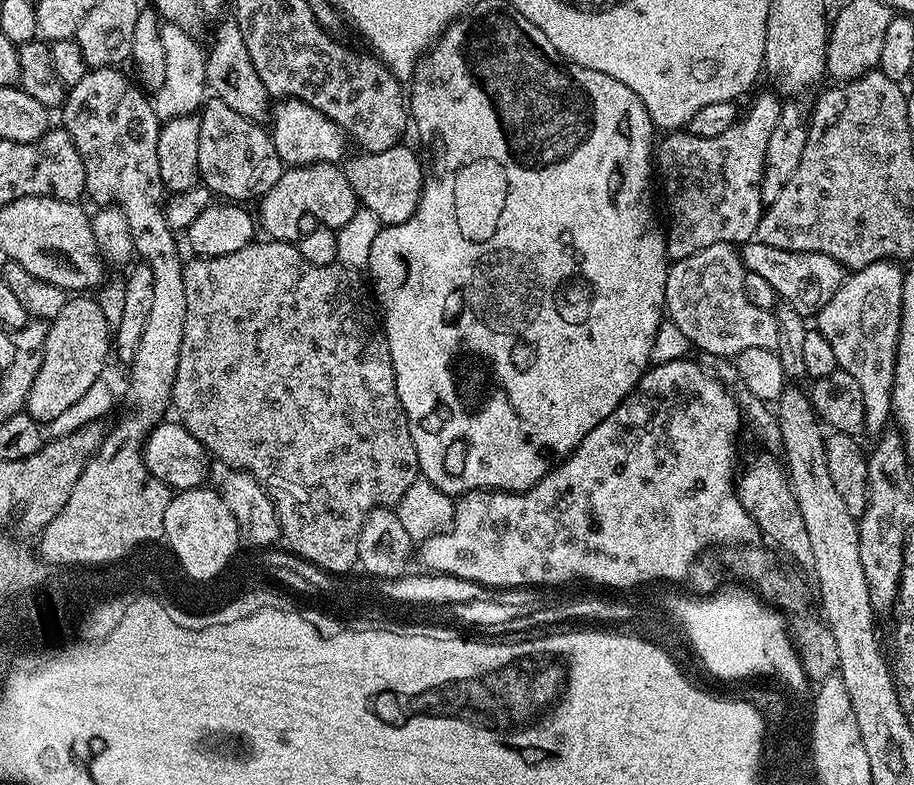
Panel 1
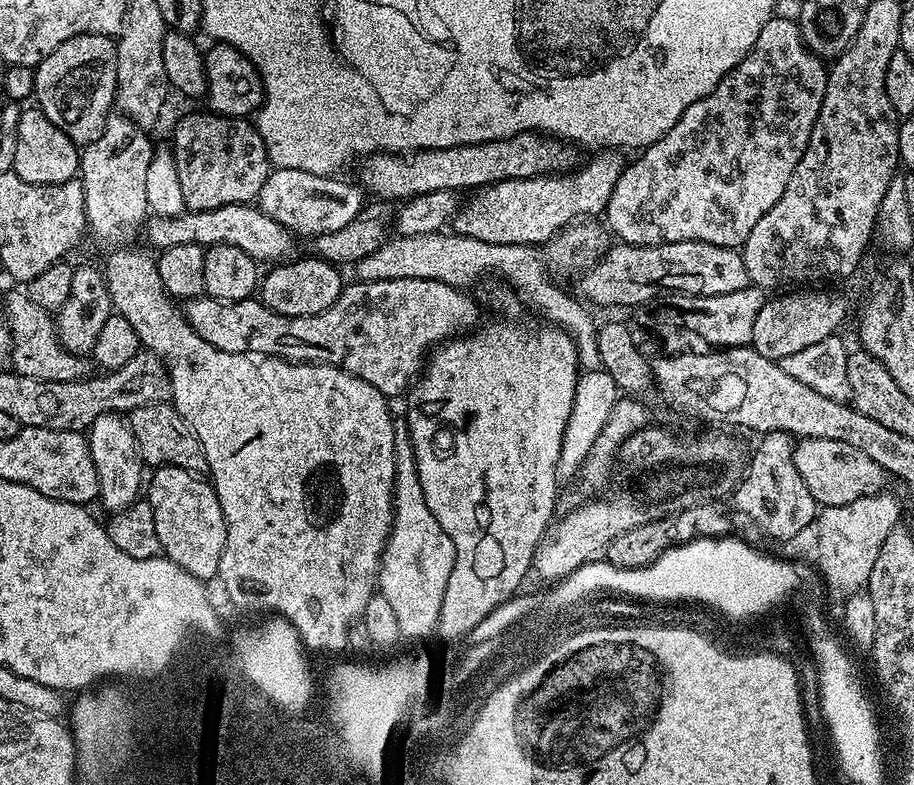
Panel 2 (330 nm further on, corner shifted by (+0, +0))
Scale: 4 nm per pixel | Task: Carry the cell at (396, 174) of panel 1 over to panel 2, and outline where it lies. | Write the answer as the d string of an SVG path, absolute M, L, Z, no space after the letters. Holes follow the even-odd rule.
M600 150L585 168L573 167L561 174L534 176L530 179L499 180L473 191L469 200L465 199L460 209L452 215L450 228L453 233L466 238L476 238L494 244L543 245L552 240L560 231L572 223L585 218L596 218L607 211L610 194L618 178L624 173L626 160L616 150Z

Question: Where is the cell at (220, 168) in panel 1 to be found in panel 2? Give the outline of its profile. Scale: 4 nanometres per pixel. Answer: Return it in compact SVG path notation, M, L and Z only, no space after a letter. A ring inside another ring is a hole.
M204 112L184 115L177 122L170 141L185 209L189 212L218 210L218 206L255 201L272 169L261 135L255 125L243 117Z

